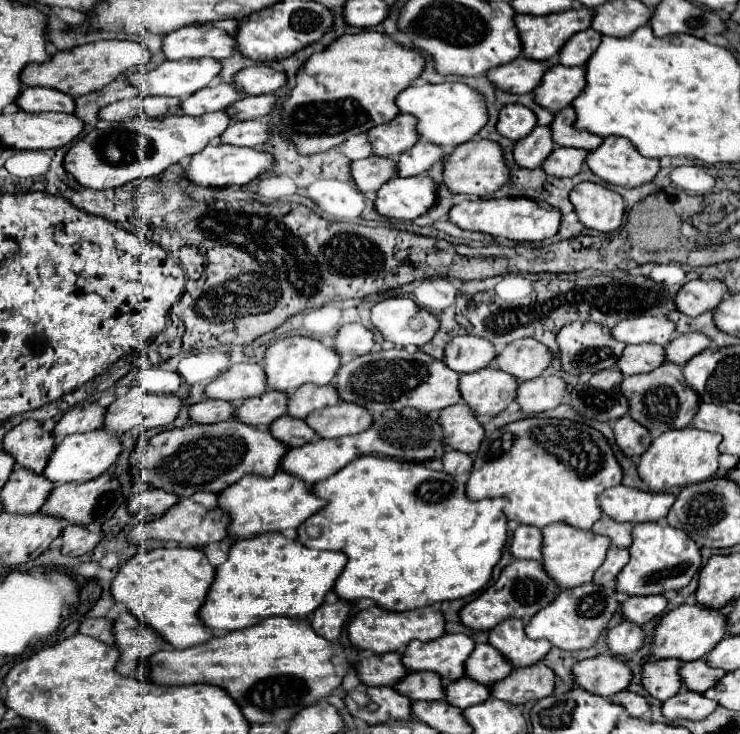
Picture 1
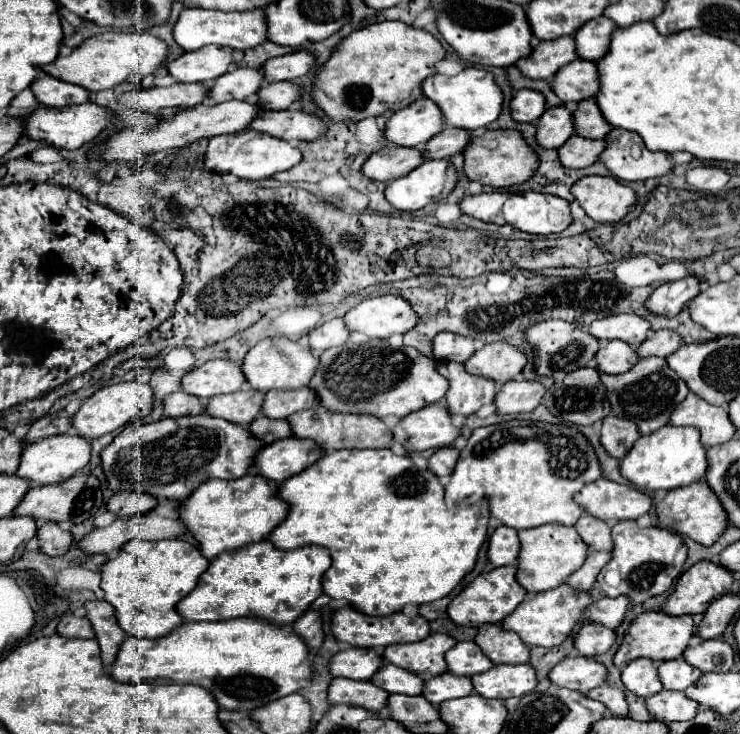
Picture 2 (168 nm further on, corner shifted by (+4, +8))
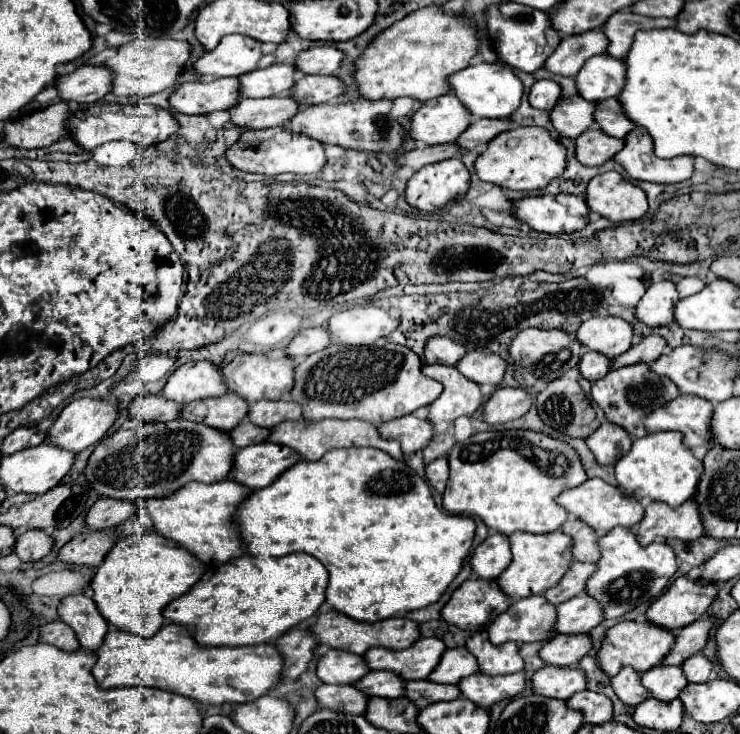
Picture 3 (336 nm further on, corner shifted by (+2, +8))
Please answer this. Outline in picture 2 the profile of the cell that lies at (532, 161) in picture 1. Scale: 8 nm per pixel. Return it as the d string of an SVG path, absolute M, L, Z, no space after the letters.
M563 105L547 109L539 121L537 121L537 145L545 149L557 149L561 147L569 135L573 133L573 121L571 121L571 111Z

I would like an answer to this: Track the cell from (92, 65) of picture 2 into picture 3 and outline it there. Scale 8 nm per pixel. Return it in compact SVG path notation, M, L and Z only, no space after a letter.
M169 37L159 39L137 39L119 47L119 53L103 65L113 71L113 93L125 97L149 97L177 85L177 75L191 57L191 47L185 41Z

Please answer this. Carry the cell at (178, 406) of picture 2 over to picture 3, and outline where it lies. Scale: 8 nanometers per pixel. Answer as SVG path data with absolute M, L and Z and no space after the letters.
M143 395L131 401L129 417L137 423L173 421L179 417L179 405L163 399L161 395Z

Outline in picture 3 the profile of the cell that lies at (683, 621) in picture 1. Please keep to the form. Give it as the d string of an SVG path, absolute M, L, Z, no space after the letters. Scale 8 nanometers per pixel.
M621 621L621 623L613 625L611 629L607 629L607 633L601 641L601 649L597 651L597 661L599 661L601 671L609 677L617 675L619 669L623 669L623 667L633 667L637 673L643 673L661 663L663 655L667 655L667 651L671 649L673 639L675 639L675 635L671 631L657 629L655 625L651 625L647 621Z

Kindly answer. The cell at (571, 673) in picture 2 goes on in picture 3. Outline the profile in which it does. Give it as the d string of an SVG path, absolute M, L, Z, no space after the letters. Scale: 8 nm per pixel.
M543 667L535 671L531 677L531 689L537 695L551 697L551 699L569 699L573 693L585 689L583 671L567 669L567 667Z

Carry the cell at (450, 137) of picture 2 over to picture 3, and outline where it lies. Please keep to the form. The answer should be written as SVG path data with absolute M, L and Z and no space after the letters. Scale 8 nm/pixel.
M511 117L509 119L475 119L475 123L471 123L471 127L457 139L457 143L463 149L475 149L477 145L489 143L499 133L503 133L511 127L515 127Z

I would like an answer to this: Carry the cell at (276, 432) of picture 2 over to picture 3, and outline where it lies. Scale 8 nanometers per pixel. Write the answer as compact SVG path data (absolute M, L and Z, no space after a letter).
M243 419L235 429L229 431L229 439L235 447L247 447L253 443L263 443L267 439L267 429L255 427L249 419Z

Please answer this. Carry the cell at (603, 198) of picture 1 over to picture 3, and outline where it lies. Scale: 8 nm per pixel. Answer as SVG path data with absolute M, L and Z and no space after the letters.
M609 171L591 179L585 199L591 211L621 223L635 221L647 213L647 195L641 187L629 183L623 175Z

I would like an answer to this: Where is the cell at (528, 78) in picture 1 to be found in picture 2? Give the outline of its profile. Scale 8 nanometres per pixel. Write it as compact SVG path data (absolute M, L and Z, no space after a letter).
M561 37L557 41L541 41L527 57L515 63L515 67L529 79L551 79L563 65L577 59L573 37Z

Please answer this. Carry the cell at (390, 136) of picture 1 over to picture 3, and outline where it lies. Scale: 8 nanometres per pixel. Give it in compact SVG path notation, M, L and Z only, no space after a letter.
M441 95L421 105L413 115L411 135L425 145L453 143L471 125L471 113L453 95Z

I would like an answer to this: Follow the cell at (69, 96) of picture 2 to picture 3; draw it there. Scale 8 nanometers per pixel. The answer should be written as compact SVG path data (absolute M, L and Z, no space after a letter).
M81 65L77 67L71 75L59 77L55 87L59 89L59 97L71 105L85 105L85 103L95 103L99 99L103 99L107 93L111 93L111 83L113 83L113 75L107 67L103 65Z

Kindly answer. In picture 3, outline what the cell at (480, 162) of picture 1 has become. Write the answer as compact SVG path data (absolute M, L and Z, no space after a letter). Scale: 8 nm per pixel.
M515 127L497 135L485 153L475 161L475 169L481 181L515 189L515 191L531 191L545 189L553 179L559 179L567 167L567 147L551 137L551 133L543 127Z

